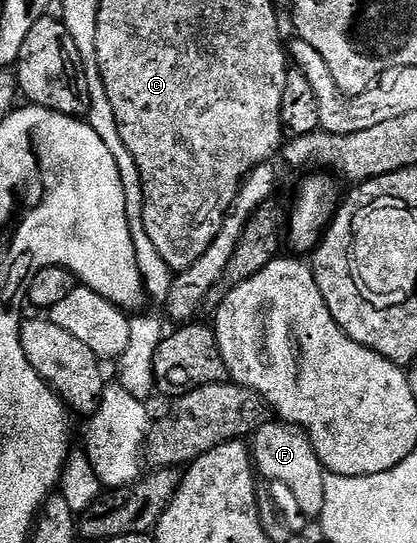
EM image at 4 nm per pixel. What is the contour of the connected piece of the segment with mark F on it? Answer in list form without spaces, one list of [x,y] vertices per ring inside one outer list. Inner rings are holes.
[[[271,419],[266,425],[260,425],[251,438],[251,456],[256,472],[269,481],[282,481],[289,488],[293,501],[301,513],[313,519],[320,518],[323,511],[323,495],[327,470],[321,465],[319,455],[311,447],[309,436],[304,429],[295,425],[286,425],[280,419]]]

